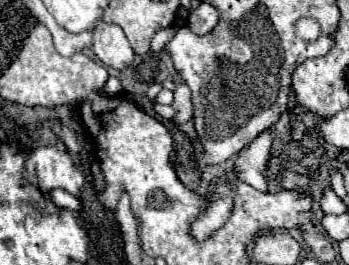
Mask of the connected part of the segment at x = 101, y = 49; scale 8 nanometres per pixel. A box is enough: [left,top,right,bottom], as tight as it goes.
[91,20,135,70]

